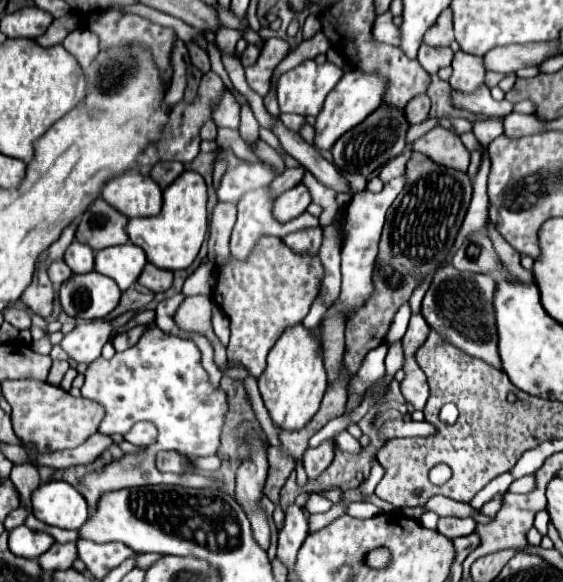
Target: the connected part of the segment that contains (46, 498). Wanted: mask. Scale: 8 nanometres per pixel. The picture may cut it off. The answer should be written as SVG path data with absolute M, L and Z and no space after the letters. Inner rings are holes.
M65 481L41 483L33 491L33 515L53 527L81 529L89 519L87 501L83 495Z

